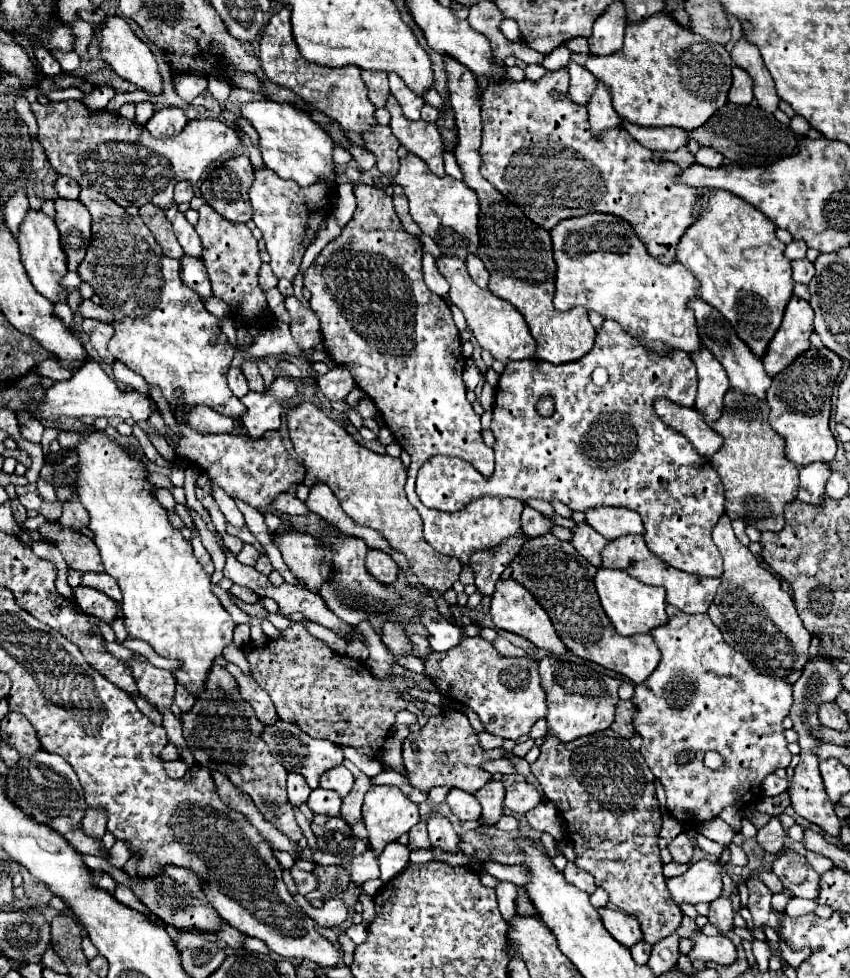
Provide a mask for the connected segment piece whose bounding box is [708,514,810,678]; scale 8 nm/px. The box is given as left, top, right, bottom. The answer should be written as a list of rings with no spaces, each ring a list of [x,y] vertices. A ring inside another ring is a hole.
[[[726,514],[714,526],[712,540],[724,558],[724,574],[708,610],[710,620],[722,630],[728,644],[740,650],[758,672],[788,678],[794,670],[802,670],[808,660],[810,632],[802,626],[790,594],[782,590],[780,580],[764,570],[758,558],[738,542]]]

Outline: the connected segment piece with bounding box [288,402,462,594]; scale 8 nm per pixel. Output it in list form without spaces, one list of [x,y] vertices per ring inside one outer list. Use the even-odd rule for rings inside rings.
[[[300,402],[298,406],[292,406],[288,410],[288,428],[294,450],[306,468],[302,484],[306,484],[308,488],[318,482],[330,486],[342,510],[356,524],[364,524],[378,530],[394,550],[402,552],[408,558],[412,572],[428,590],[436,588],[444,594],[448,588],[452,588],[452,584],[458,580],[462,564],[456,558],[442,556],[426,544],[420,514],[408,502],[404,492],[406,470],[402,466],[402,460],[390,458],[388,454],[376,454],[364,448],[346,432],[346,428],[330,420],[312,402]]]

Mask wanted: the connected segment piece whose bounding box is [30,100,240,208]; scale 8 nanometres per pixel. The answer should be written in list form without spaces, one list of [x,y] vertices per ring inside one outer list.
[[[66,100],[66,102],[48,102],[46,106],[40,102],[34,102],[30,106],[38,120],[38,142],[44,146],[48,162],[60,176],[70,176],[78,182],[78,186],[94,188],[96,192],[106,194],[110,200],[120,204],[122,208],[128,208],[132,204],[144,206],[144,204],[156,204],[160,208],[170,206],[174,184],[180,180],[188,180],[194,186],[198,184],[200,174],[210,162],[226,160],[230,154],[238,152],[240,136],[234,128],[226,126],[220,120],[204,118],[204,120],[188,120],[184,130],[178,136],[172,138],[152,138],[144,126],[138,126],[126,118],[122,118],[116,112],[108,110],[88,110],[78,100]]]

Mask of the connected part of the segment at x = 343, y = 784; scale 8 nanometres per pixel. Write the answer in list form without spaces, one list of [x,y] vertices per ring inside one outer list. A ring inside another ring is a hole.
[[[336,766],[336,768],[328,770],[328,772],[324,772],[322,778],[320,778],[320,786],[322,788],[338,792],[342,798],[352,790],[352,784],[354,784],[354,776],[344,766]]]

